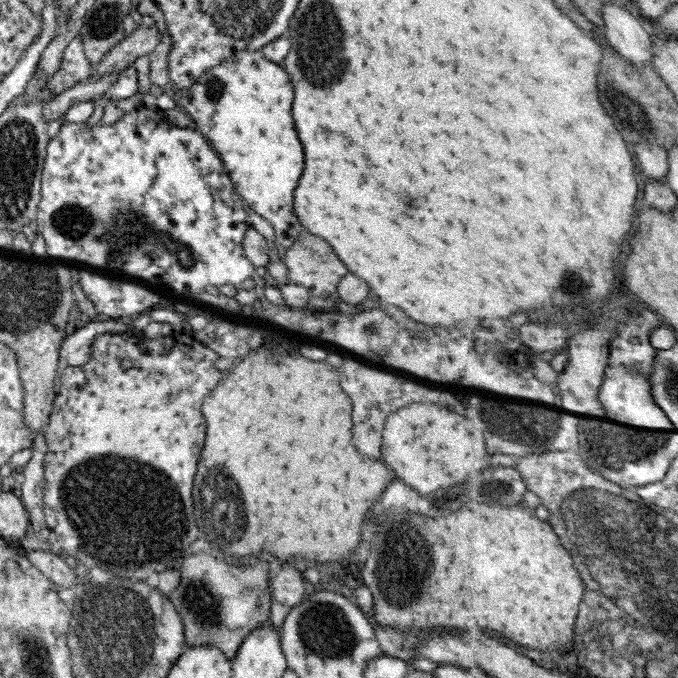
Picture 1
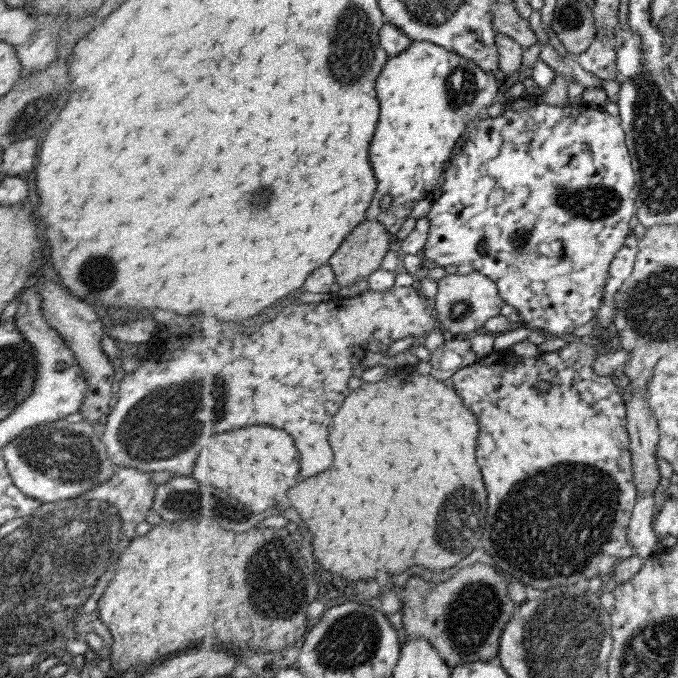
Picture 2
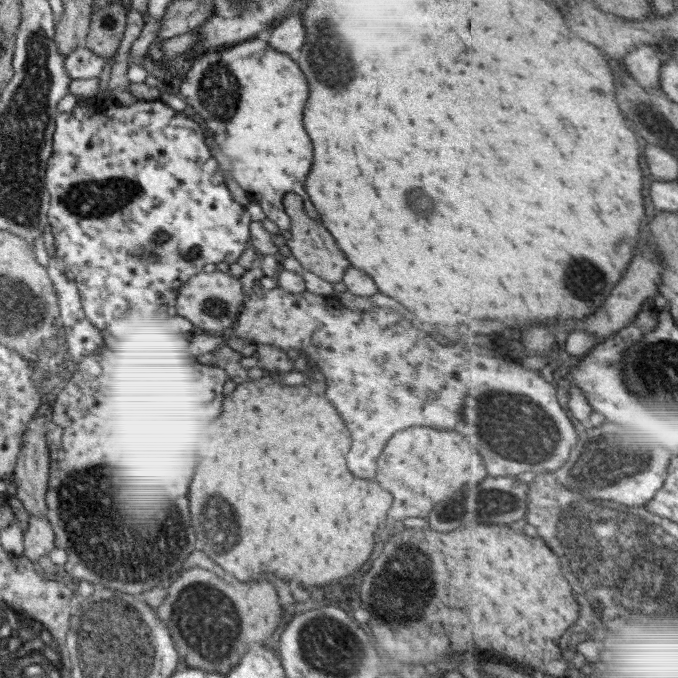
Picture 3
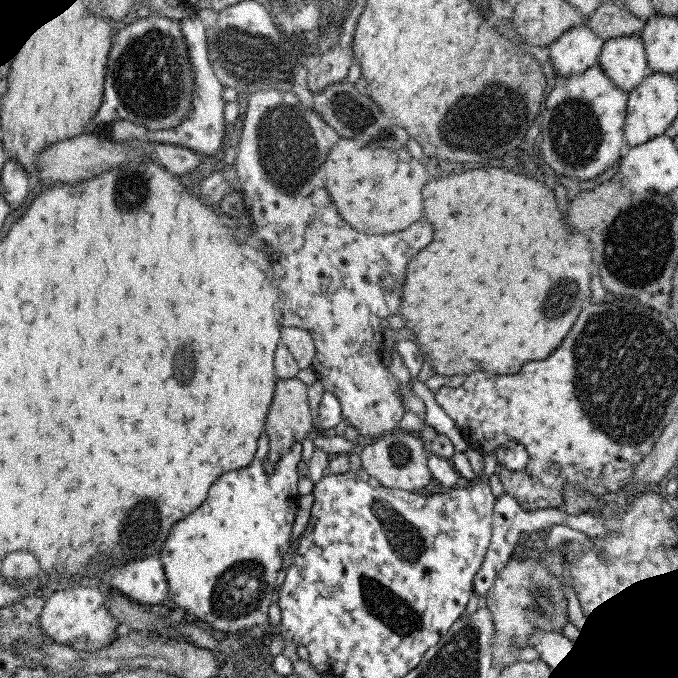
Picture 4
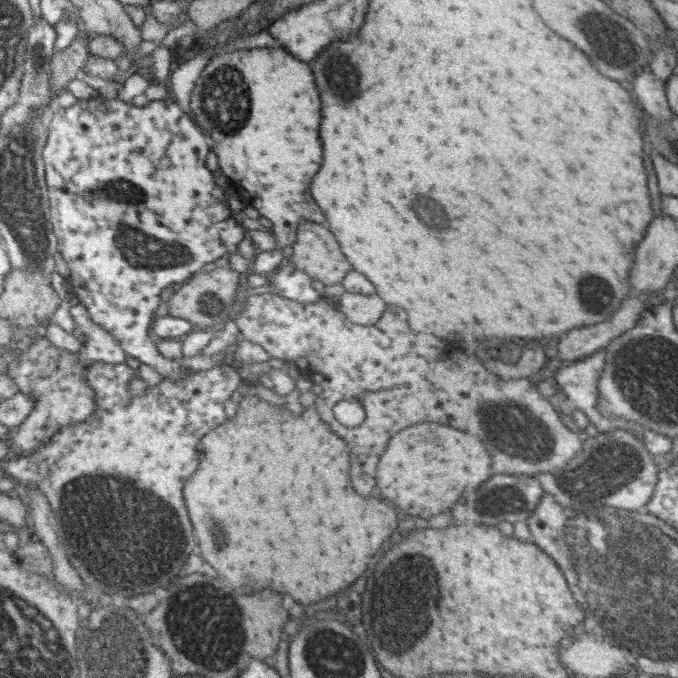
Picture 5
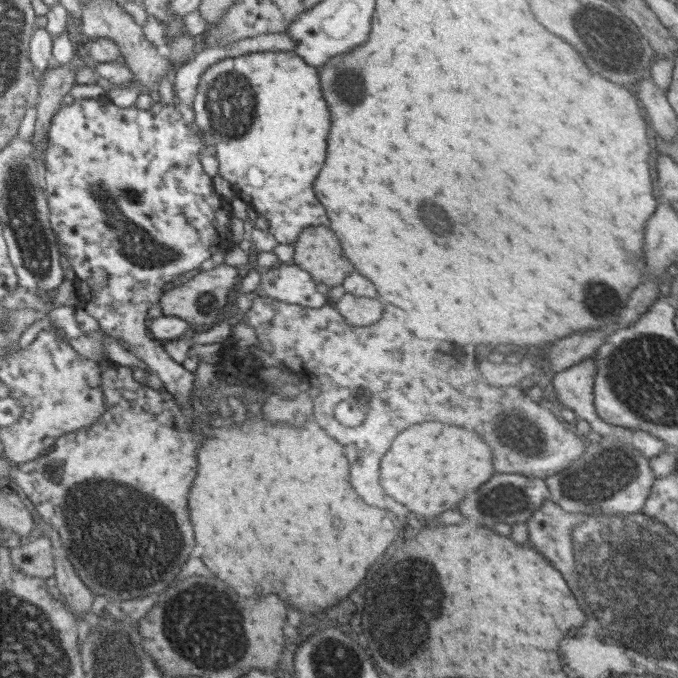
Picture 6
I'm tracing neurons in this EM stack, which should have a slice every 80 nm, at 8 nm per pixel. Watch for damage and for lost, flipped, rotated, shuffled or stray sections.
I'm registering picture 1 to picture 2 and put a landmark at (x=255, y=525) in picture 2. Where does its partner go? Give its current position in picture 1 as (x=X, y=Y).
(x=425, y=513)

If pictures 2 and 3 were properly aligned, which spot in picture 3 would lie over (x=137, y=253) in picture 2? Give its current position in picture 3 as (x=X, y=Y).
(x=540, y=253)

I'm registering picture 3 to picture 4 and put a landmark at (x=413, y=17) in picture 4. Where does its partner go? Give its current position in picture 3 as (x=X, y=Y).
(x=526, y=611)

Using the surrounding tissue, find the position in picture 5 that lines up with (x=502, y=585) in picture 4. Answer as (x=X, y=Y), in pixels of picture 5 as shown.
(x=48, y=293)

